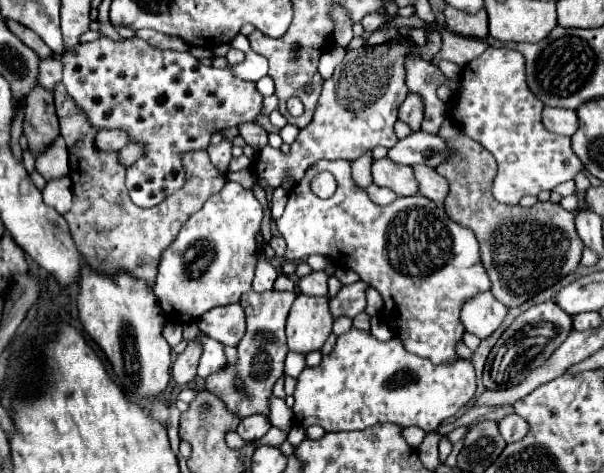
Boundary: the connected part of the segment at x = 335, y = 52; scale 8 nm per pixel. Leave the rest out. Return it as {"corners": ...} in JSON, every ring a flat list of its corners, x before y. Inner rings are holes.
{"corners":[[333,44,330,50,325,50,325,53,321,55,321,61,319,61,319,73,323,79,329,79,333,75,335,67,343,61,346,53,346,49,337,44]]}

